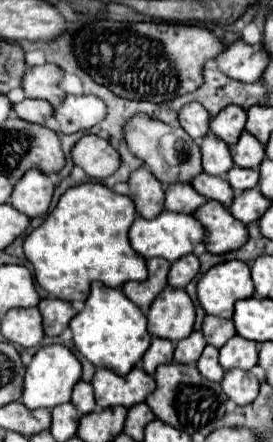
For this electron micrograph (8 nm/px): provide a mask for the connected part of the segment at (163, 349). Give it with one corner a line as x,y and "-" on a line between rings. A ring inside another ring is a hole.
152,338
150,342
150,348
146,350
144,358
142,358
142,368
152,374
156,370
156,366
160,364
168,364
172,362
172,342
170,340
164,340
164,338

